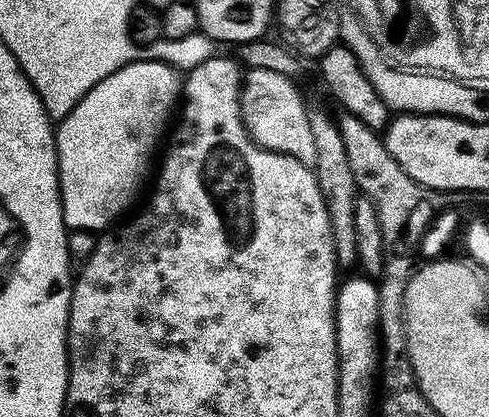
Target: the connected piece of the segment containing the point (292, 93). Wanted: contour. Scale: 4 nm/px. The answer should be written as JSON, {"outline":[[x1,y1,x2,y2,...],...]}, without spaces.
{"outline":[[268,68,247,69,242,92,242,119,255,146,277,154,287,154,300,160,300,164,313,168,316,164,316,148,312,145,312,132,308,128,308,102,302,99,301,92,294,84,294,78]]}

